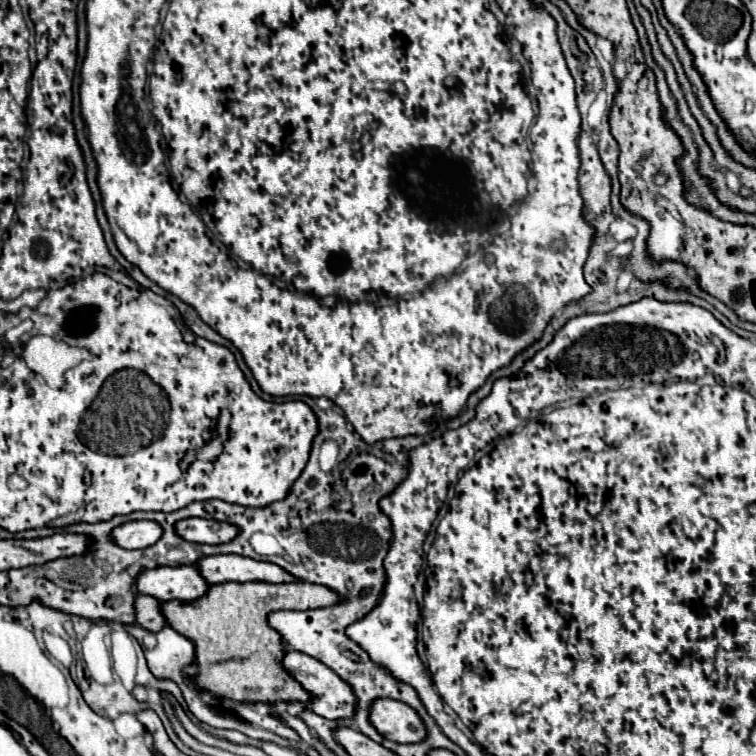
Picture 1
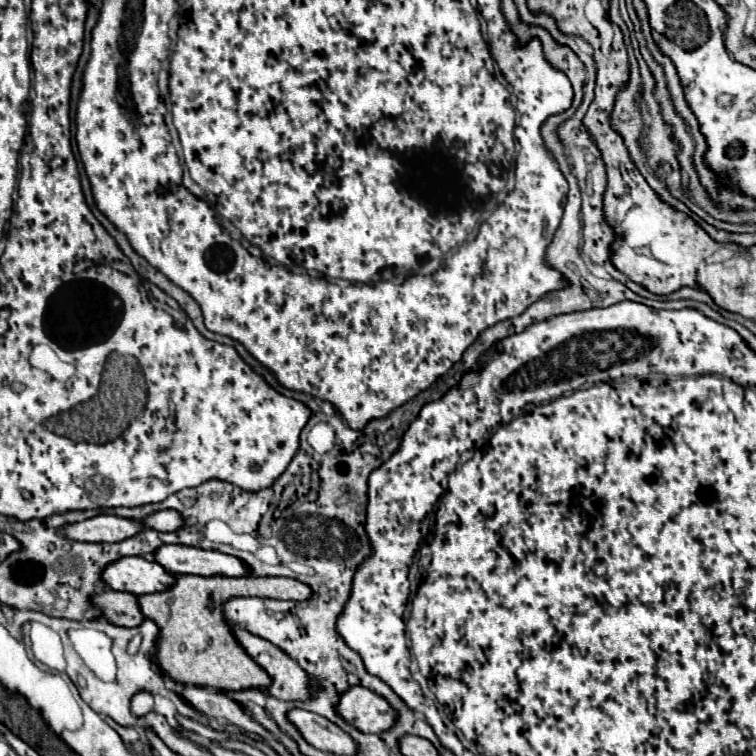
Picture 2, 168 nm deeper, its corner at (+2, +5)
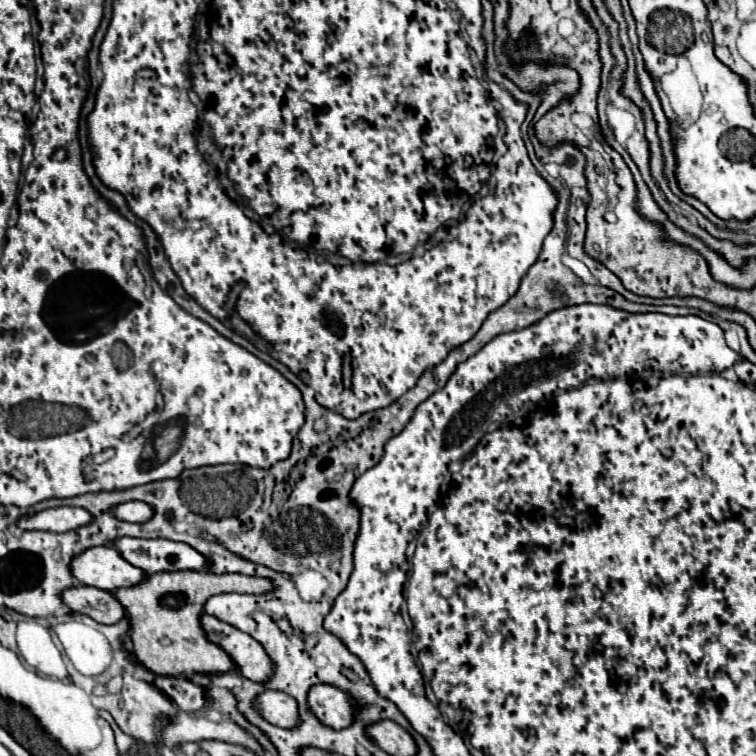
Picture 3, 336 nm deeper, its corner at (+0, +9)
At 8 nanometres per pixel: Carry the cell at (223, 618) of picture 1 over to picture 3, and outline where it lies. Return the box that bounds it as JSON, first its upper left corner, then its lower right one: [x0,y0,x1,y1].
[116,571,274,675]

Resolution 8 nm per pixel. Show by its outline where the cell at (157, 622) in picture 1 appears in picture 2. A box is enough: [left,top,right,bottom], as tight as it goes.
[92,589,144,627]

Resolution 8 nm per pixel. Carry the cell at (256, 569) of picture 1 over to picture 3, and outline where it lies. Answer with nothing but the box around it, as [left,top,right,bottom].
[116,537,210,575]

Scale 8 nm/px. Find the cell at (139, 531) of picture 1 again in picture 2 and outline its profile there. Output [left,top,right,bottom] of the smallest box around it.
[64,515,142,543]

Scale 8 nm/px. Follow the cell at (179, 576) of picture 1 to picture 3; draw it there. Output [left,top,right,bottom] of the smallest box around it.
[74,545,146,591]

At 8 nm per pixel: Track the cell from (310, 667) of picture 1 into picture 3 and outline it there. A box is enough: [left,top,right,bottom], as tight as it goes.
[202,613,274,683]

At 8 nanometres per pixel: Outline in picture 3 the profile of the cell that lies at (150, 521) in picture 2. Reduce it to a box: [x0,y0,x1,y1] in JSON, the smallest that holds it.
[114,501,154,523]

